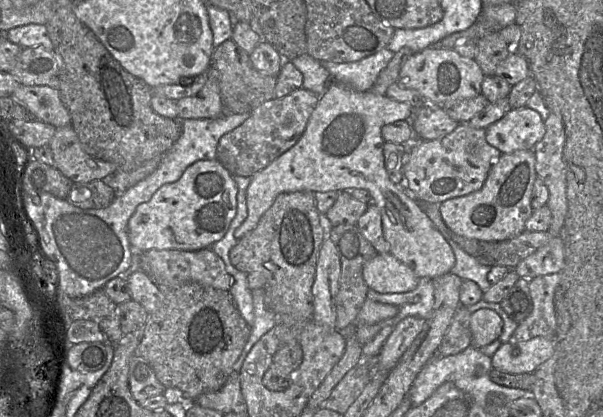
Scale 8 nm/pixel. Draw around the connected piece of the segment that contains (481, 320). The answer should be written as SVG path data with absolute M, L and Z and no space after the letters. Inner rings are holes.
M480 309L470 316L472 344L481 348L499 339L503 330L503 321L491 309Z

